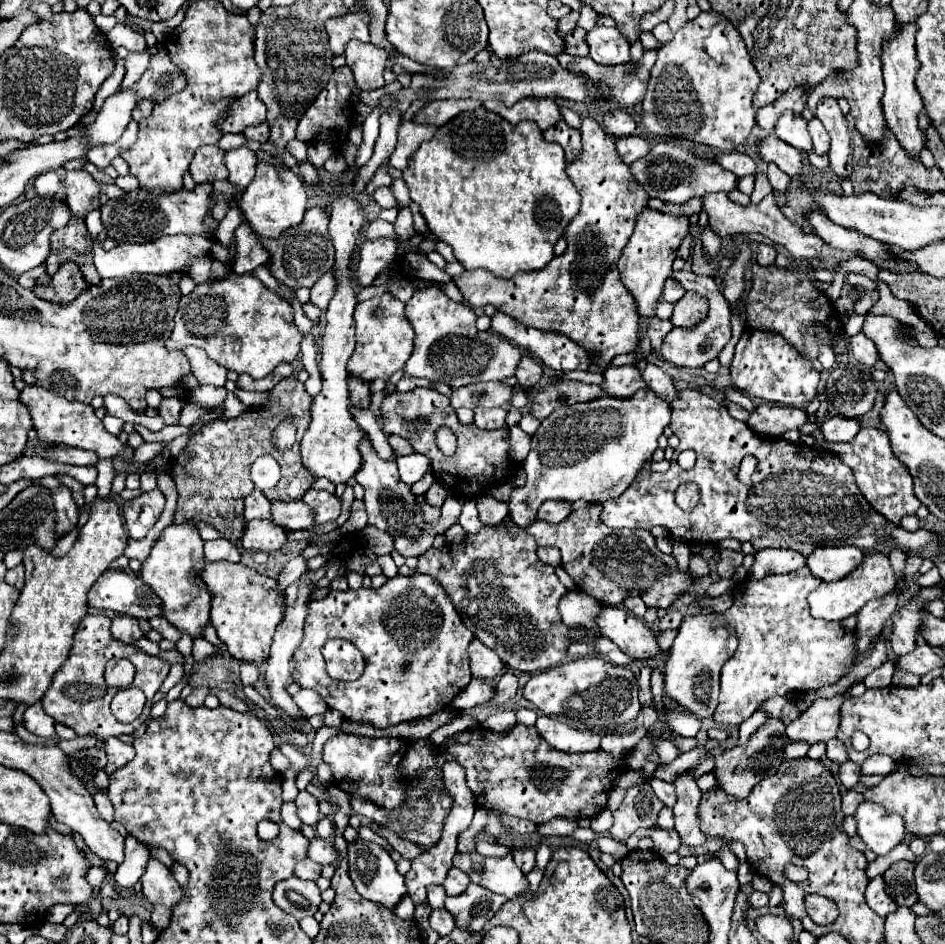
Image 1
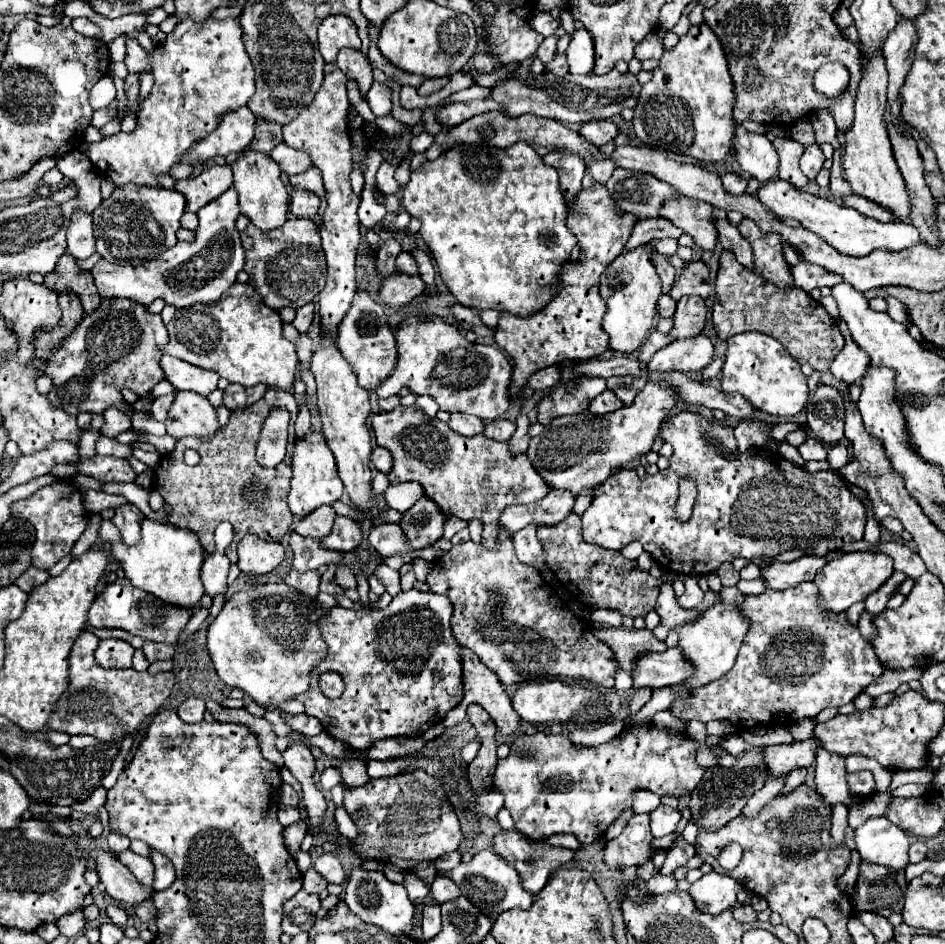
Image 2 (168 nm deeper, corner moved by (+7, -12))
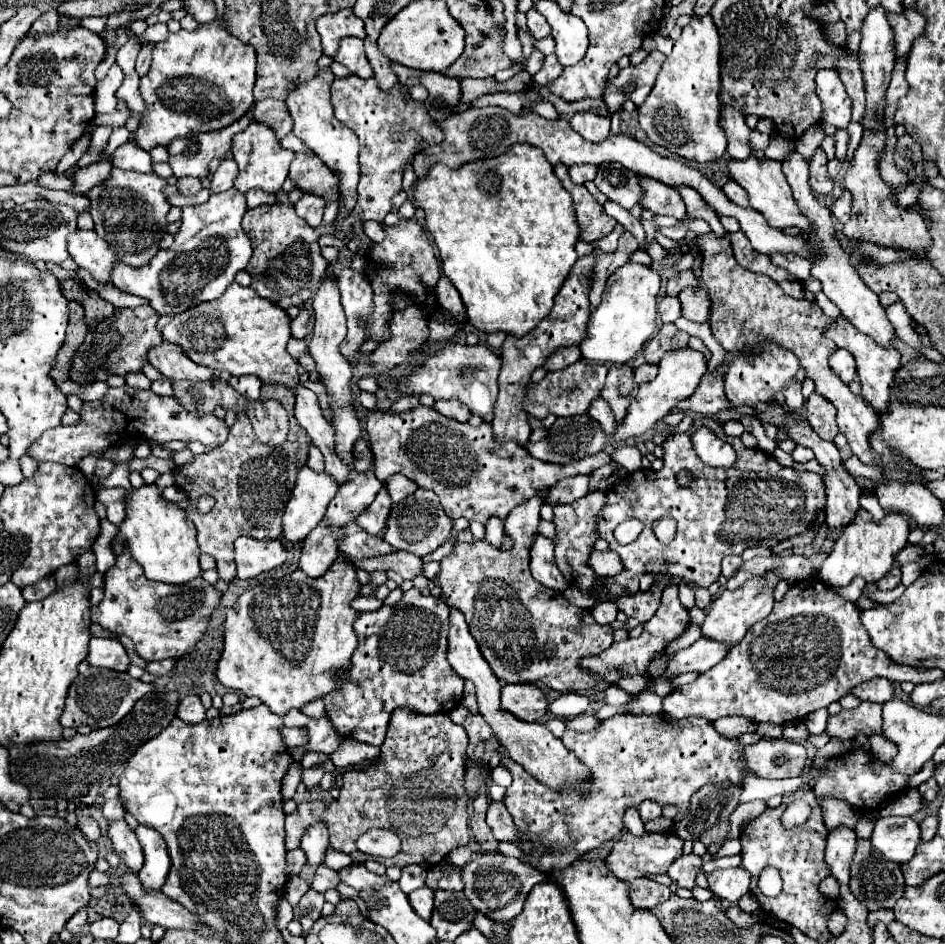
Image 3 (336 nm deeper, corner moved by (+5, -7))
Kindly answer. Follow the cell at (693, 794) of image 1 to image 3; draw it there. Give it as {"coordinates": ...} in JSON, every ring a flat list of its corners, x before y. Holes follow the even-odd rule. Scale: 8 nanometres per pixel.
{"coordinates":[[683,855,683,857,679,857,677,861,671,863,667,873,677,887,685,887,685,889,691,891,695,887,695,877,701,873,701,865,703,865,701,857]]}

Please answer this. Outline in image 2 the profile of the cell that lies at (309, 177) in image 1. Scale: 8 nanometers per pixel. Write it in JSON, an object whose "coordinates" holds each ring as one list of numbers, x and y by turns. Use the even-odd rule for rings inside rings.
{"coordinates":[[305,188,291,190,291,212,297,218,315,218,319,210,319,196]]}

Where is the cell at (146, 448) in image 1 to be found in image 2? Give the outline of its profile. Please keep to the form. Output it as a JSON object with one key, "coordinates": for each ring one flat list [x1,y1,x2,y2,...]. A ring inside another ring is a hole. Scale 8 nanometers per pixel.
{"coordinates":[[97,456,97,458,79,460,77,470,79,474,93,476,99,482,135,482,135,470,127,460,121,458]]}

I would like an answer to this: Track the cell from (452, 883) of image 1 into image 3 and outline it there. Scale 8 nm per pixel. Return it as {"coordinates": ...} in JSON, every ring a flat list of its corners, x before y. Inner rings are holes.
{"coordinates":[[451,867,449,875,445,875,439,881,439,889,447,889,447,891,461,891,463,889,463,881,461,881,461,869]]}

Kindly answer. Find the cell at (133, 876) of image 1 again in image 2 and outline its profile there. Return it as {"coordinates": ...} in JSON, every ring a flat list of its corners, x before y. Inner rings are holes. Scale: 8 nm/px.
{"coordinates":[[109,834,109,838,107,838,107,842,109,842,109,850,113,852,113,854,121,854,121,852,125,852,125,850,129,850,129,840,125,838,125,836,119,836,119,834]]}

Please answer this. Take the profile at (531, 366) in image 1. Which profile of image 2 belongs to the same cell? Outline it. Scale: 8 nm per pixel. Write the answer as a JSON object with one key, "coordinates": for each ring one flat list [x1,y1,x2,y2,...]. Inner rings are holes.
{"coordinates":[[549,366,549,368,541,368,539,372,531,374,527,380,527,386,533,390,543,390,547,392,549,388,553,388,559,382,559,370,557,366]]}

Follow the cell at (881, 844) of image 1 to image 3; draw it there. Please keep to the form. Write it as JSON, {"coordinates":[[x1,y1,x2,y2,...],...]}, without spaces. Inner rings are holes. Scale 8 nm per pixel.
{"coordinates":[[881,817,875,823,871,843,885,859,907,863,921,843,919,823,911,817]]}

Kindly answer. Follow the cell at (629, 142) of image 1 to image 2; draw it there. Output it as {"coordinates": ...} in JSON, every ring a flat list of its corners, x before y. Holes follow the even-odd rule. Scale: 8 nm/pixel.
{"coordinates":[[597,160,597,162,593,162,591,164,591,168,589,168,589,172,591,172,591,176,593,176,593,180,597,180,597,182,607,182,609,178,611,178,611,174,613,174,613,170,617,168,617,164,615,164,615,160]]}

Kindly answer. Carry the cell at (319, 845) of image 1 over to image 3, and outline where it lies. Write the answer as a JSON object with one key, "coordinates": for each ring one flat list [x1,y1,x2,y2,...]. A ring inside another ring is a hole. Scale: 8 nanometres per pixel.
{"coordinates":[[349,865,345,869,339,871,341,875,341,881,355,887,355,889,377,889,377,887,383,887,389,883,389,877,387,875,375,875,375,873,369,873,363,865]]}

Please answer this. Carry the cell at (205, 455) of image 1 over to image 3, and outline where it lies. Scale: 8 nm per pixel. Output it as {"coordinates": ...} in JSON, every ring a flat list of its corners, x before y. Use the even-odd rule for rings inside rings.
{"coordinates":[[263,385,261,397,275,399,287,409,291,419,289,435,293,441,285,441,279,449,261,445,253,435,253,427,247,415,239,413,227,441,221,447,213,449,211,453,197,455,193,463,175,469,175,485,185,489,187,497,191,499,187,515,197,527,197,543,203,553,211,555,217,561,217,571,223,581,235,579,233,543,237,537,247,535,253,539,277,539,281,535,281,515,285,511,285,503,289,501,297,473,307,463,309,455,311,439,293,417,293,391,283,385],[201,495,209,495,215,499,213,509,205,515,197,513,195,505]]}

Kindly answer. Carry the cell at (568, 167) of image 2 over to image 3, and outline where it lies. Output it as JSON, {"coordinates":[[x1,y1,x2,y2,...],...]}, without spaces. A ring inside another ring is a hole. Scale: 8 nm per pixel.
{"coordinates":[[555,165,555,175,559,177,561,185,571,193,573,197,573,205,575,205,575,213,577,213,577,221,581,225,581,241,595,245,597,241,601,241,603,237,607,237,617,221,609,219,609,215,605,215,605,211,601,211,601,205,593,199,593,195,583,187,583,185,575,185,569,179,569,169]]}

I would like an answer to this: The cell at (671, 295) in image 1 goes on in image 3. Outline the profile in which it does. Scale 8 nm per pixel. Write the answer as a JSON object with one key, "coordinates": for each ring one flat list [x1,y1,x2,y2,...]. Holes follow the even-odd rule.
{"coordinates":[[663,297,659,303,659,315,661,321,677,321,681,317,681,307,679,307,679,299,677,297]]}

